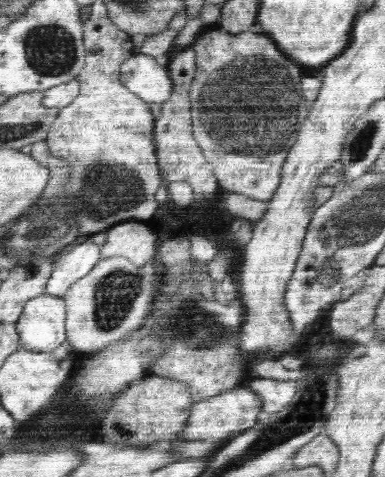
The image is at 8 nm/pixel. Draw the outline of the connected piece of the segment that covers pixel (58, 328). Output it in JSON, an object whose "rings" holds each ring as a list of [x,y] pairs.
{"rings":[[[45,293],[28,300],[16,322],[21,347],[52,352],[67,341],[65,318],[62,297]]]}

